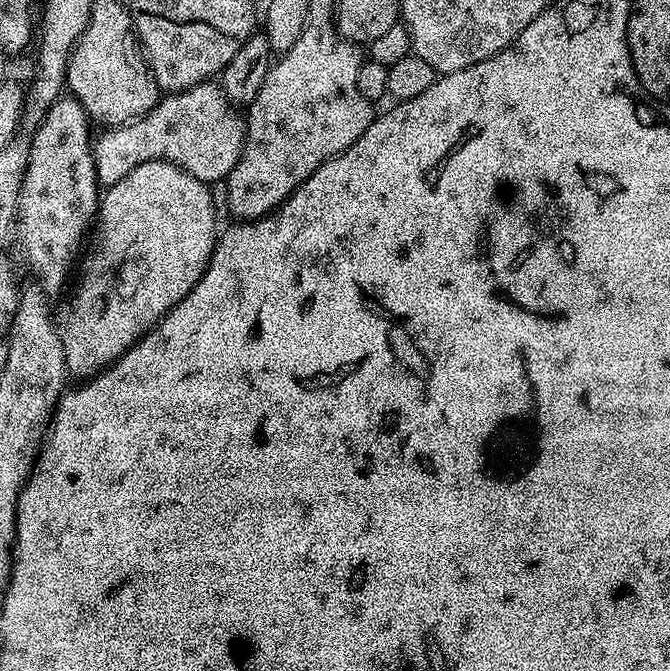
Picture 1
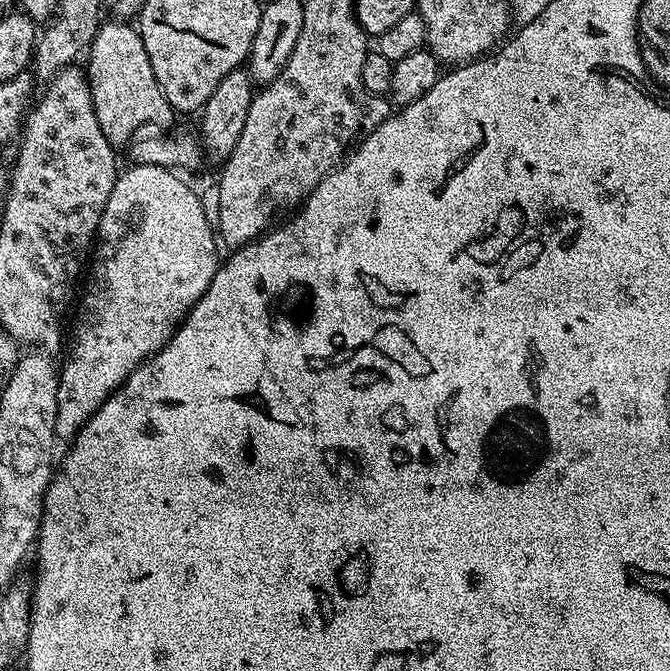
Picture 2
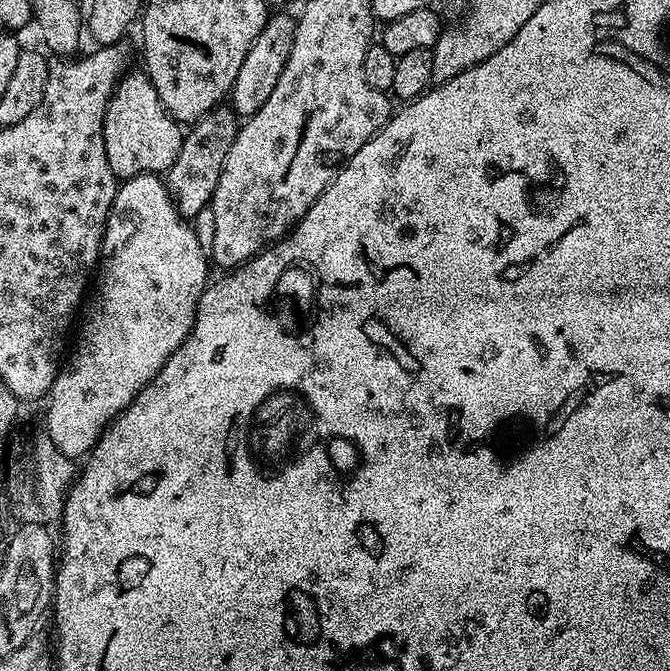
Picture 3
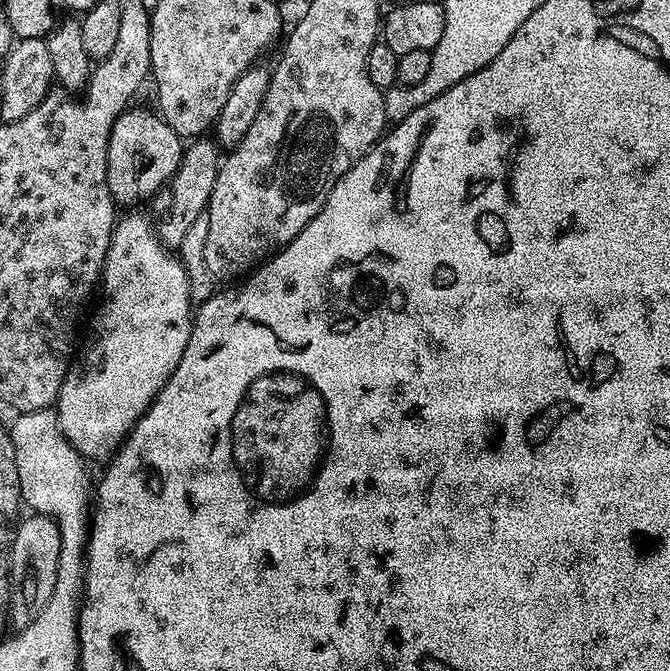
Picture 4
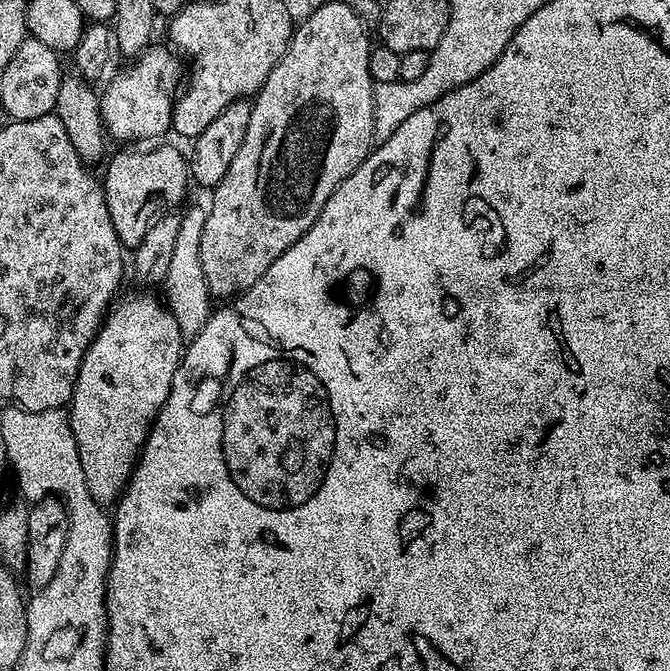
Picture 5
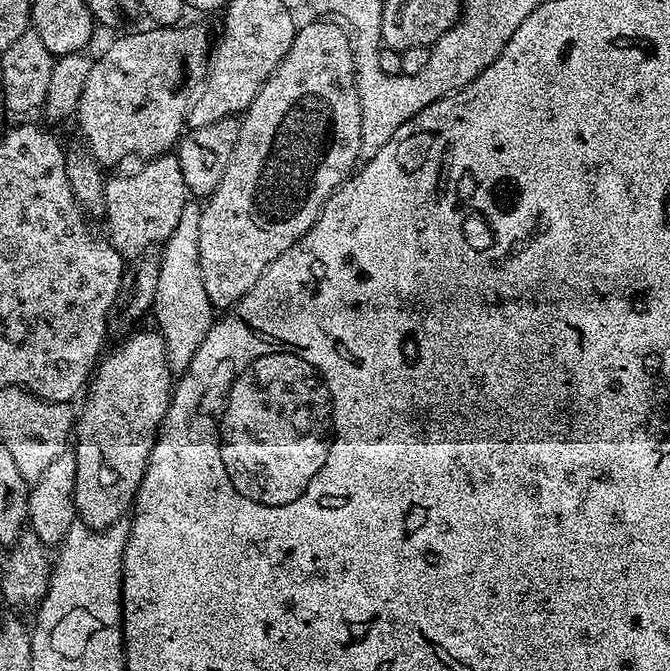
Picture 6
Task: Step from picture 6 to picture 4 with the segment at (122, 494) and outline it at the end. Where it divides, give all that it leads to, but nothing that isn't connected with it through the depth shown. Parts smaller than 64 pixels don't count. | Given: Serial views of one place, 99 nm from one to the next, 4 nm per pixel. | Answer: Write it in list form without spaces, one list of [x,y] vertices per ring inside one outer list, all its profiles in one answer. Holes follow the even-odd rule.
[[[121,215],[117,219],[110,238],[108,257],[104,260],[102,292],[103,288],[104,300],[108,304],[101,306],[100,320],[92,324],[92,337],[85,344],[83,341],[82,351],[74,360],[75,366],[69,368],[55,409],[60,432],[89,461],[99,456],[111,457],[123,444],[125,435],[132,431],[140,415],[172,377],[172,370],[178,366],[181,352],[186,350],[190,331],[188,275],[179,255],[174,254],[163,240],[156,239],[156,229],[149,217],[147,220],[144,216]]]

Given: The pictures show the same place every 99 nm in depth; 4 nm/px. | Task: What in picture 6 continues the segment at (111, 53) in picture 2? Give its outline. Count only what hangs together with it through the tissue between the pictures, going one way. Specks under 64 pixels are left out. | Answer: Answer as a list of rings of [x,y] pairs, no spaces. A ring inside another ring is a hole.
[[[161,154],[145,159],[144,164],[137,172],[132,172],[129,176],[116,176],[107,181],[104,186],[104,216],[108,220],[108,232],[106,239],[125,258],[139,258],[149,255],[153,251],[152,247],[163,246],[174,234],[174,226],[178,226],[182,218],[182,210],[190,202],[190,193],[186,182],[182,178],[182,166],[179,155]]]

